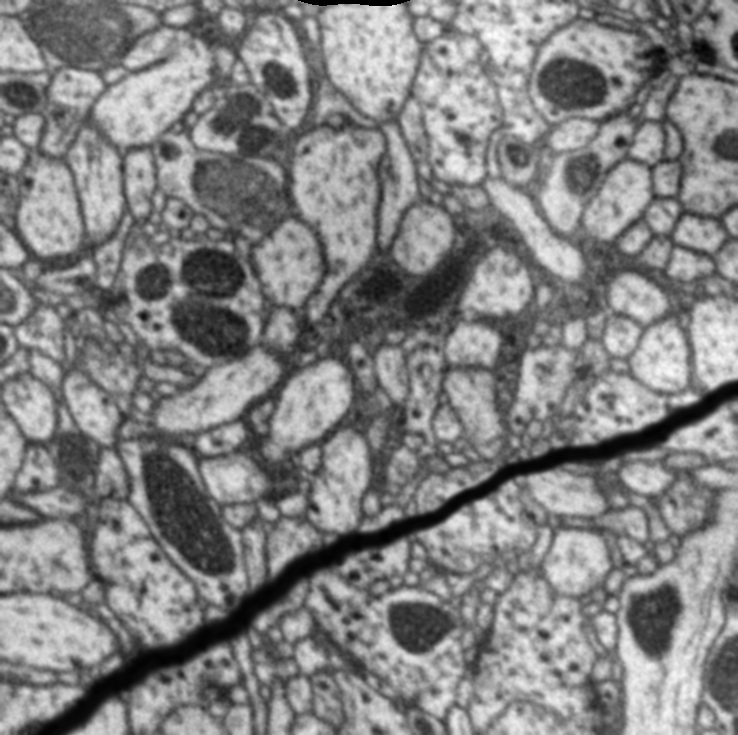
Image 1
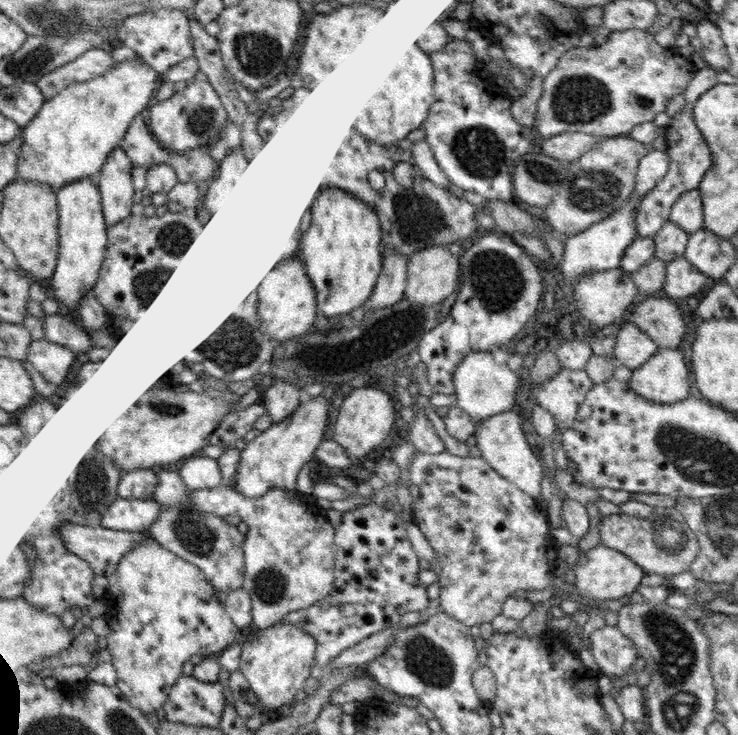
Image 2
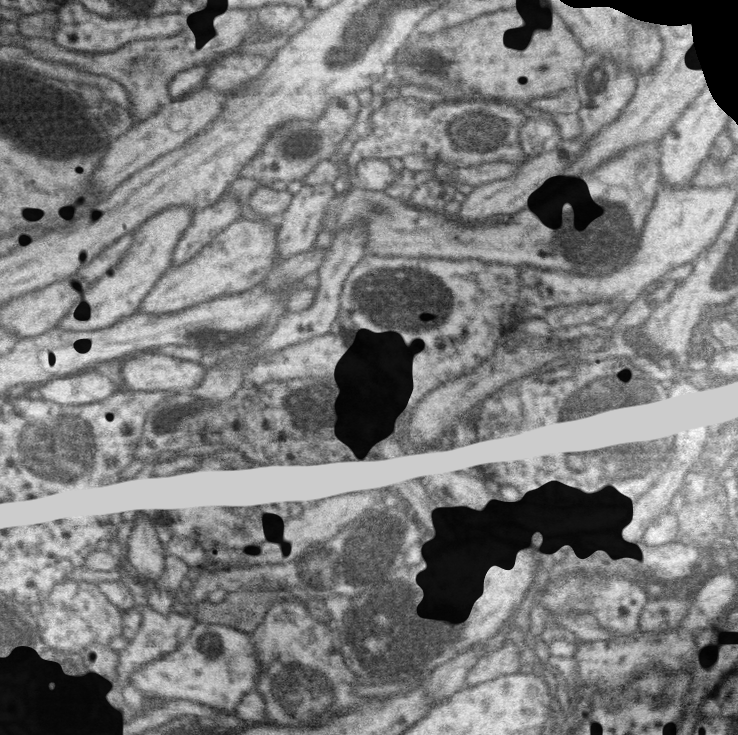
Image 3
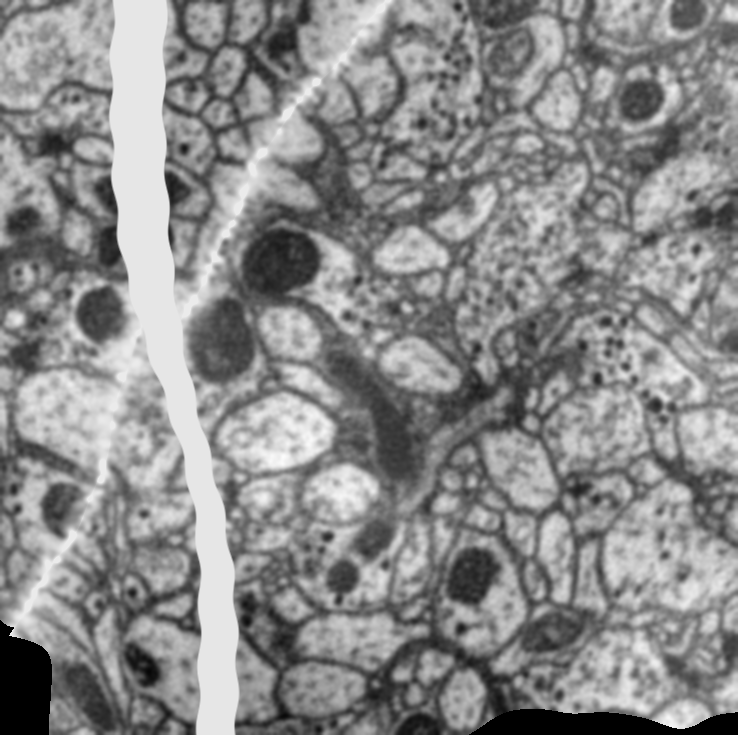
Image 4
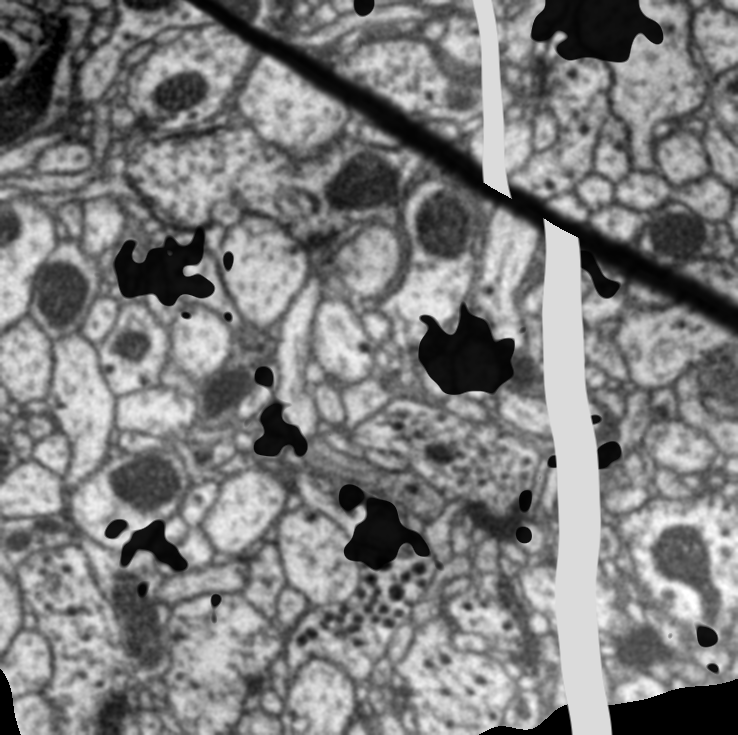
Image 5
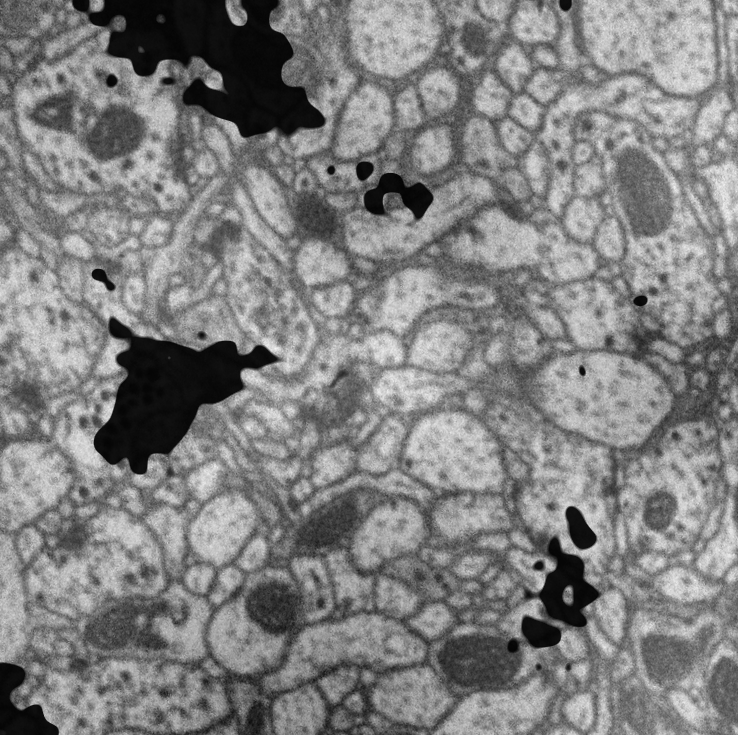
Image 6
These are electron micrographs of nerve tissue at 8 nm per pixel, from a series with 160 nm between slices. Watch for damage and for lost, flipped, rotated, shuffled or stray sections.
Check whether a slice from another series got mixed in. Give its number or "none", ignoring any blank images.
3

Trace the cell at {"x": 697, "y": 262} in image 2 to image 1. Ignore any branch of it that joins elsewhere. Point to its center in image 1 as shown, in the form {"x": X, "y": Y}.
{"x": 705, "y": 235}

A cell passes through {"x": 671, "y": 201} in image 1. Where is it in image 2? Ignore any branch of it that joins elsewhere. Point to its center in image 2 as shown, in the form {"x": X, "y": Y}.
{"x": 671, "y": 241}

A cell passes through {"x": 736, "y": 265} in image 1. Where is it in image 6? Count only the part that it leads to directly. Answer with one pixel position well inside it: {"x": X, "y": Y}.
{"x": 496, "y": 0}

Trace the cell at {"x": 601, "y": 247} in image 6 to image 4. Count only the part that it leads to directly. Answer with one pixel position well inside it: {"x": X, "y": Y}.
{"x": 78, "y": 233}

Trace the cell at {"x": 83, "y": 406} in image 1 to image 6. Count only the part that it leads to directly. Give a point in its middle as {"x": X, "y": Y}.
{"x": 334, "y": 685}

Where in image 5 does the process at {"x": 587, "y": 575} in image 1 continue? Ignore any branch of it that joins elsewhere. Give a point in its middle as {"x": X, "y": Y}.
{"x": 672, "y": 445}

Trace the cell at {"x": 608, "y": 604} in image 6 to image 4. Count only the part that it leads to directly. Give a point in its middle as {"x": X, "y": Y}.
{"x": 106, "y": 634}

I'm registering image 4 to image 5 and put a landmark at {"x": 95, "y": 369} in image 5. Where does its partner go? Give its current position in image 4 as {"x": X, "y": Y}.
{"x": 357, "y": 618}

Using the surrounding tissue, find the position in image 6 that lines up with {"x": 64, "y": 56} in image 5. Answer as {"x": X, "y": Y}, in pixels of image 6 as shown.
{"x": 718, "y": 607}

